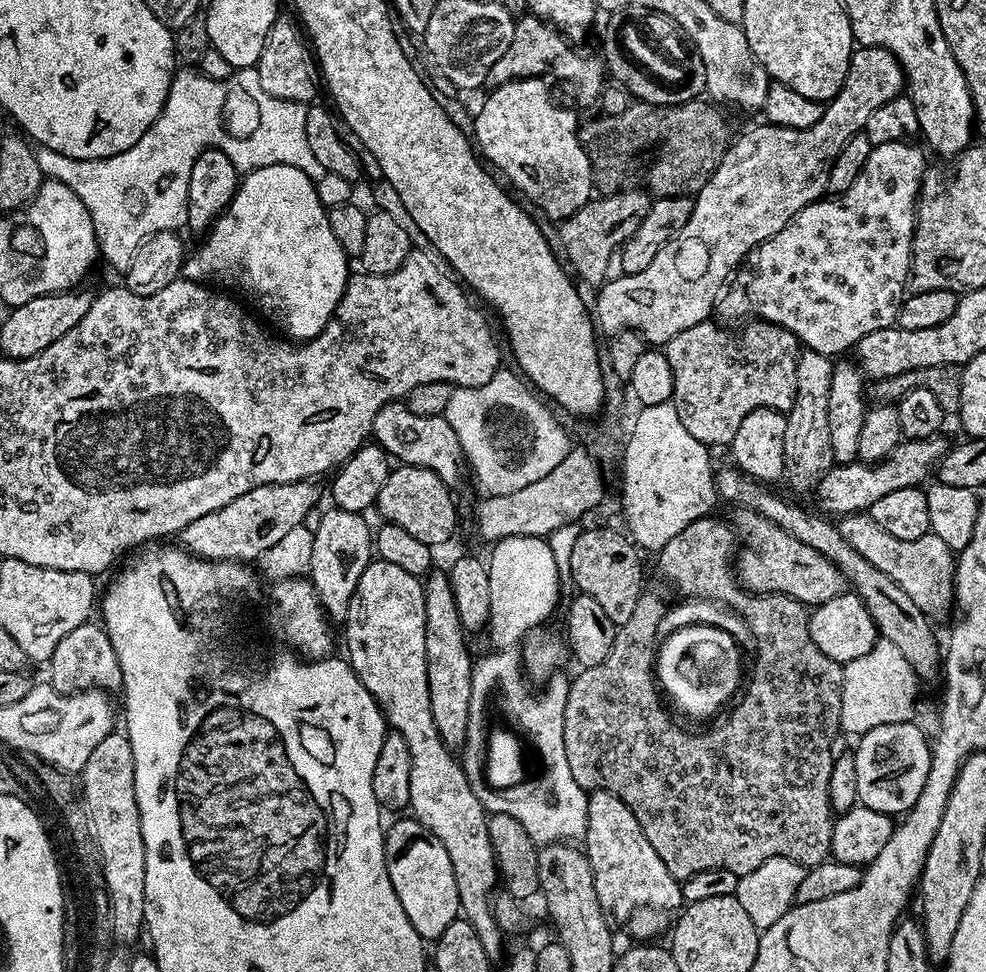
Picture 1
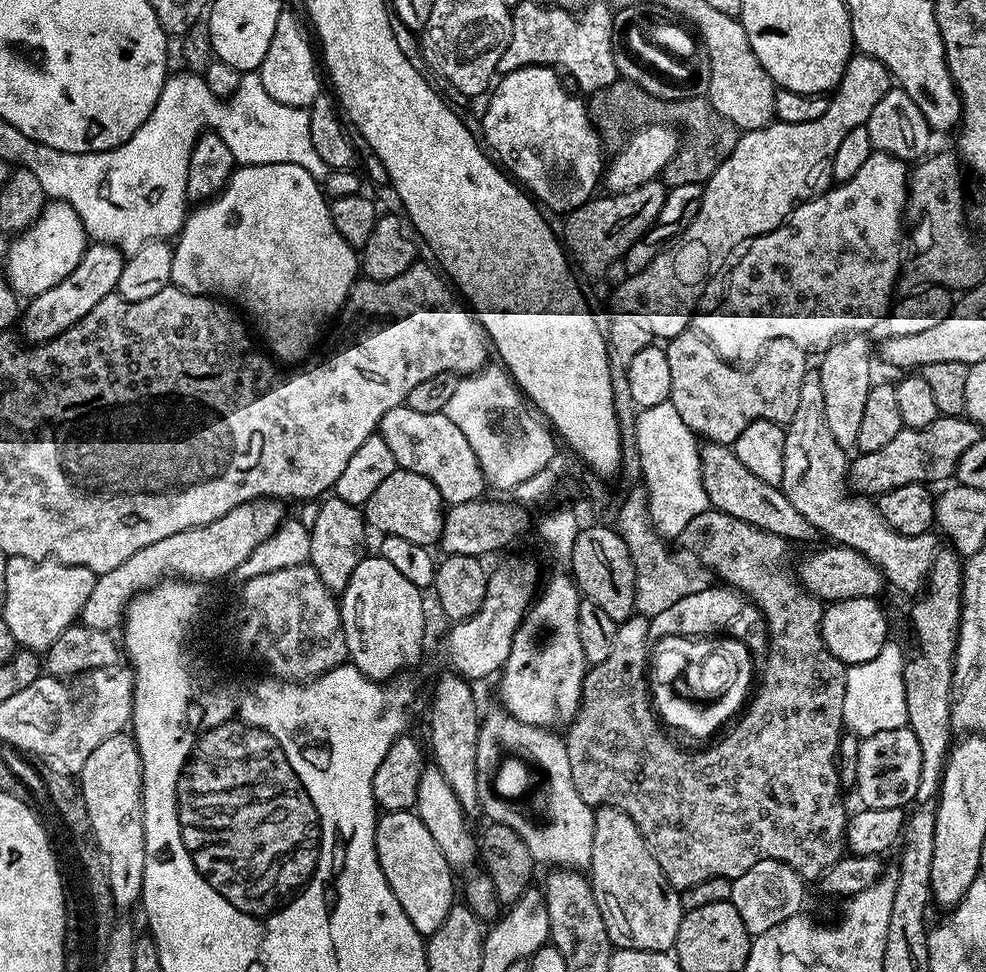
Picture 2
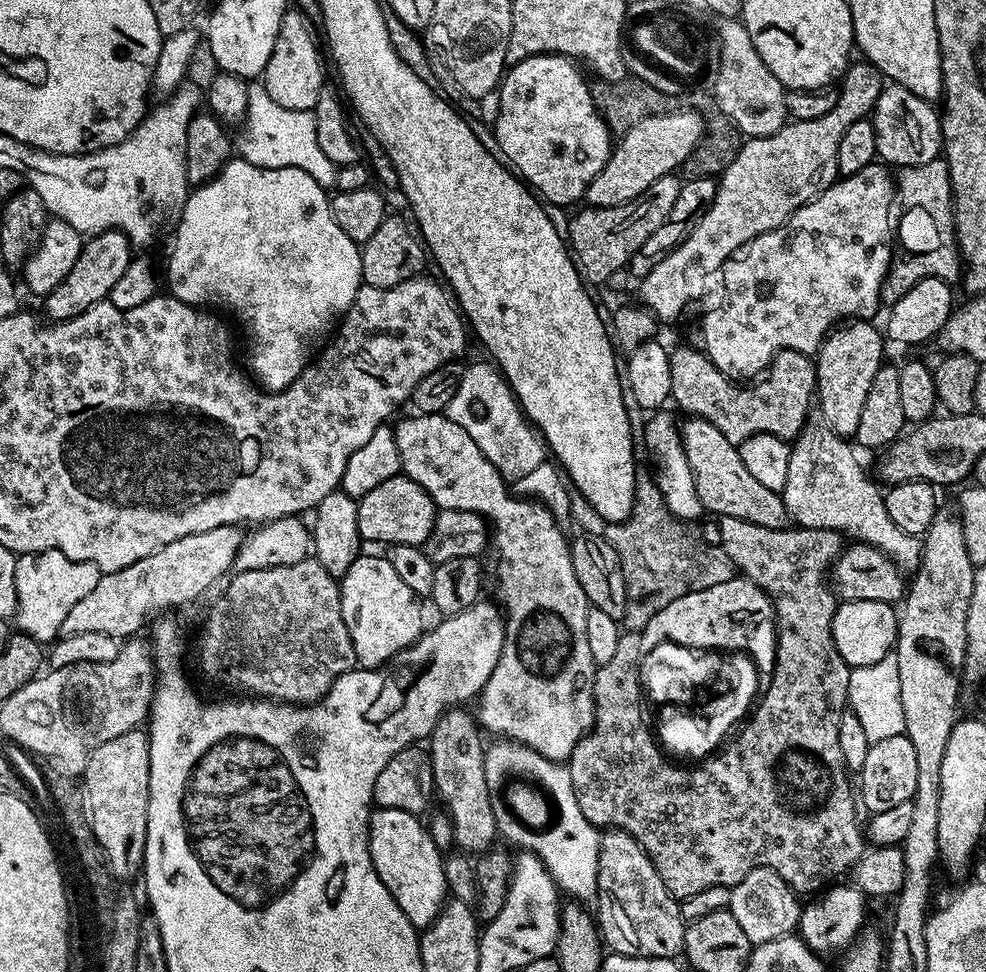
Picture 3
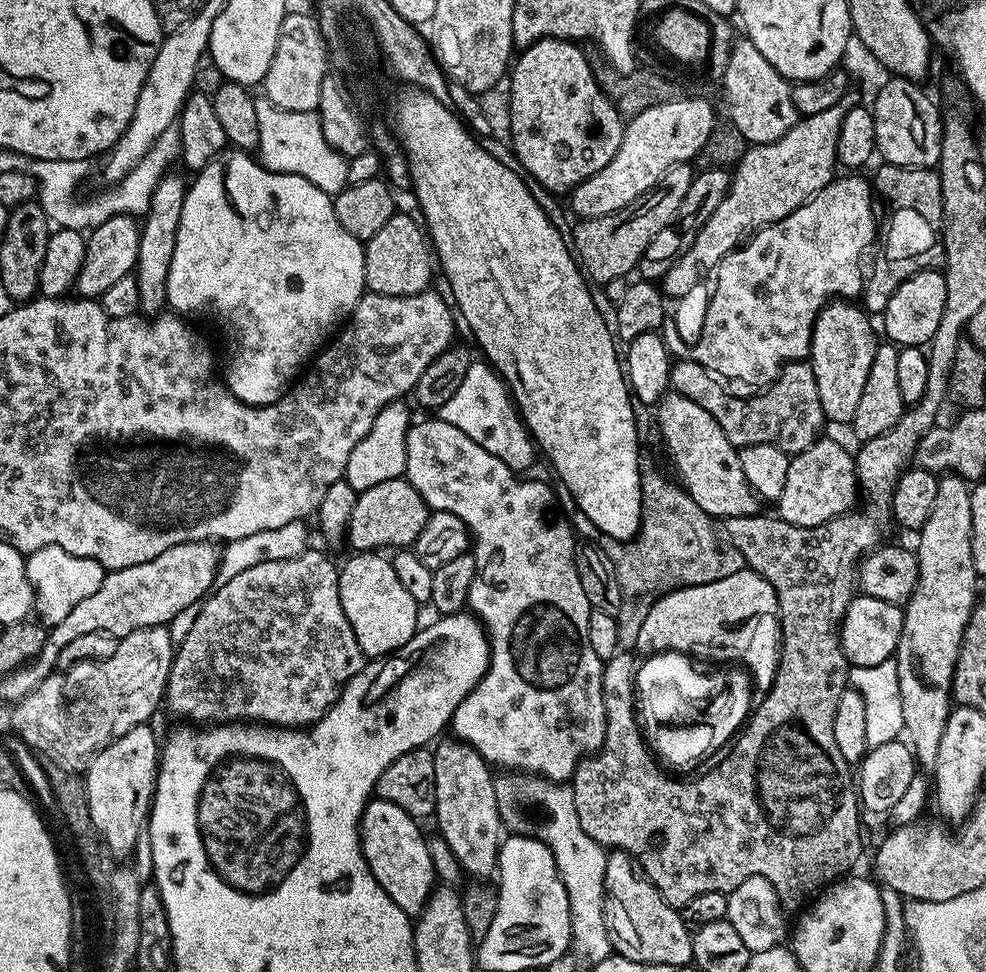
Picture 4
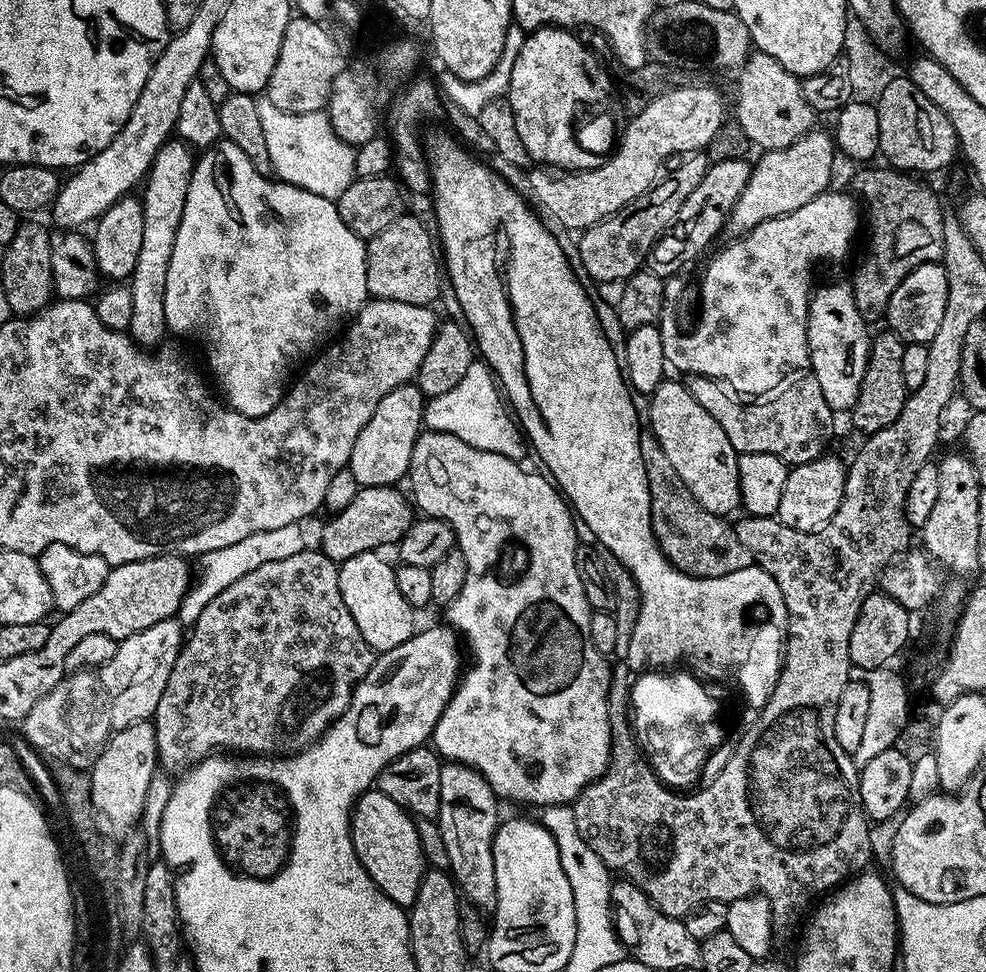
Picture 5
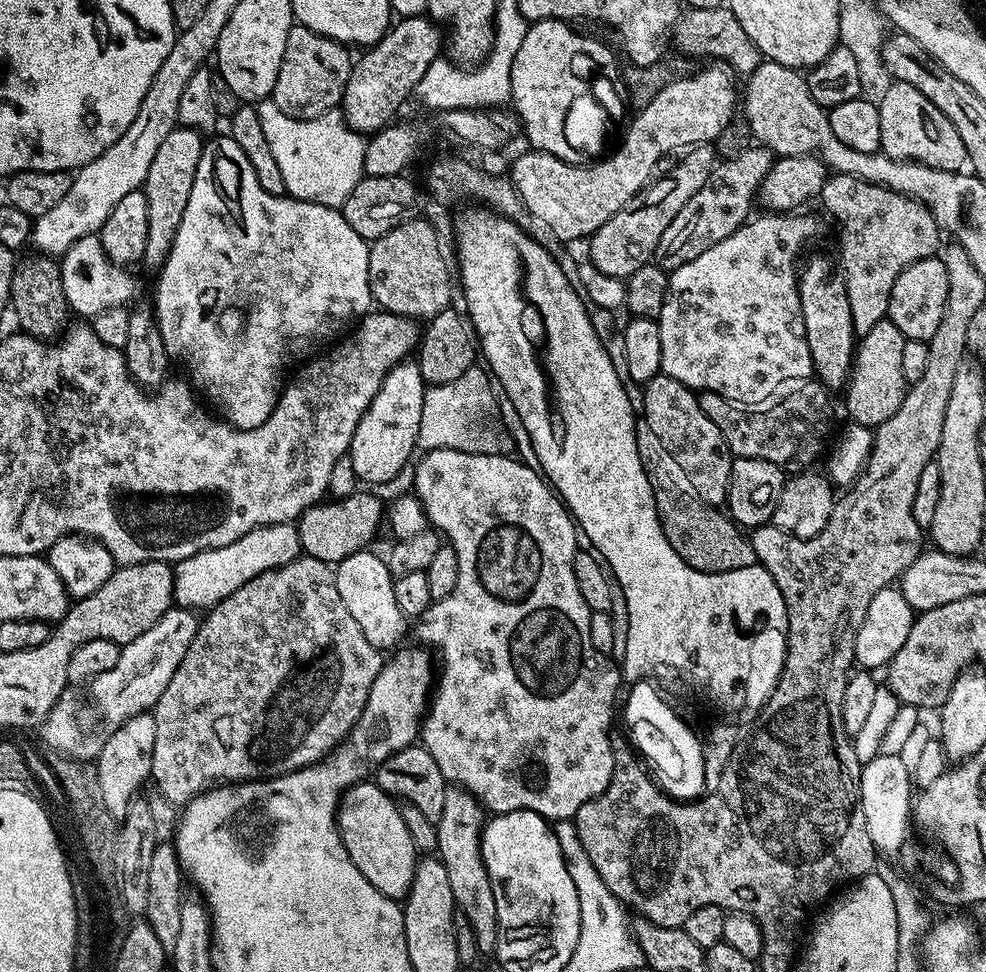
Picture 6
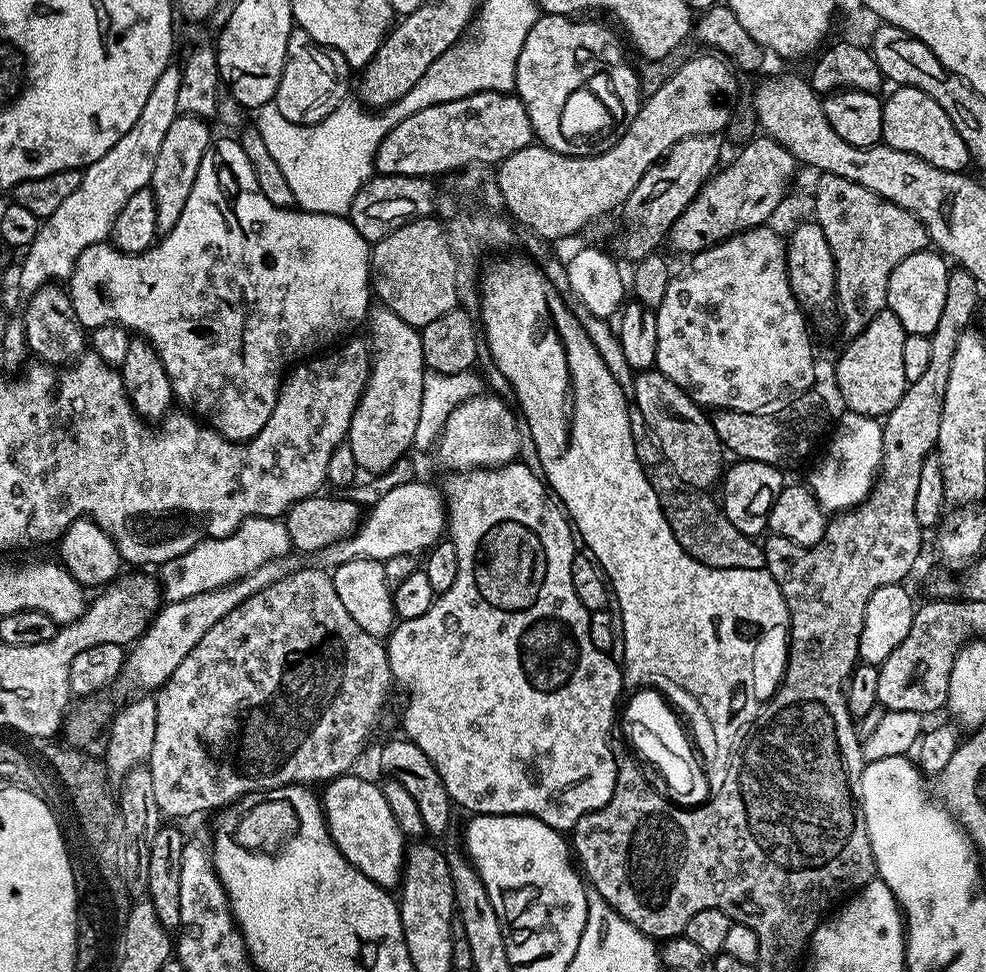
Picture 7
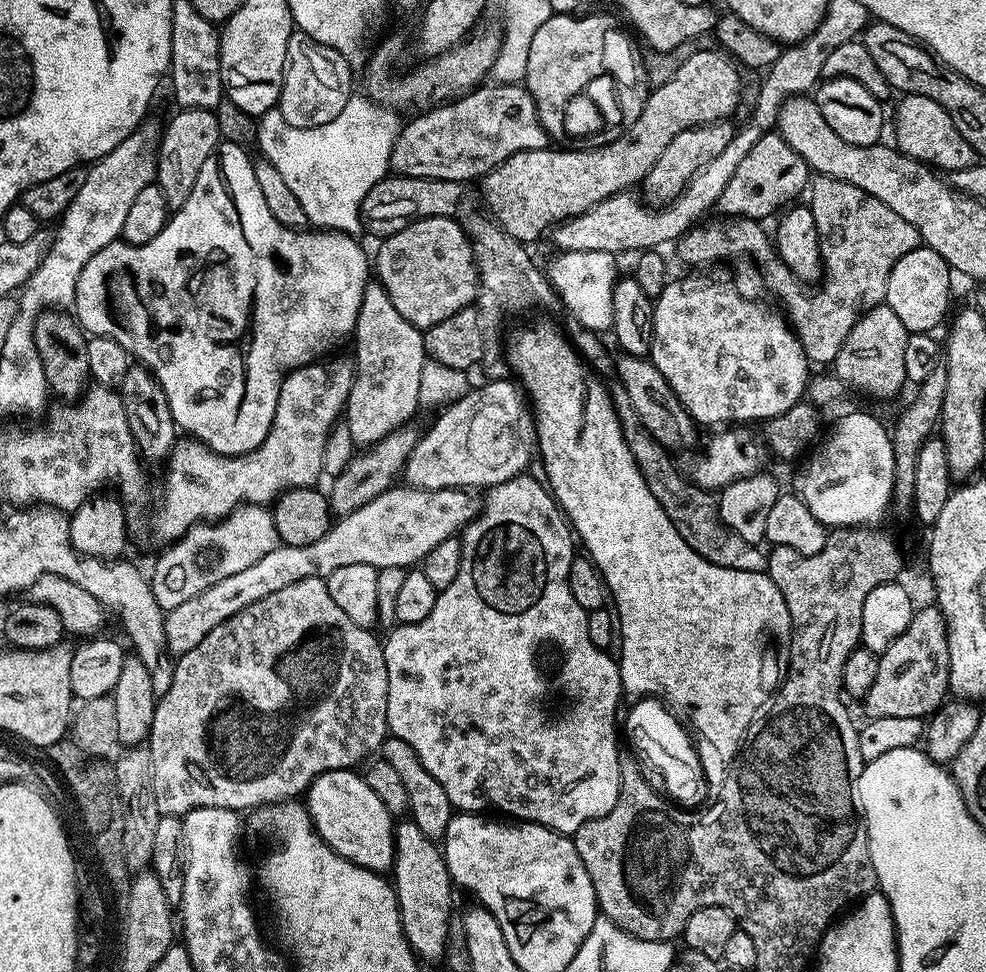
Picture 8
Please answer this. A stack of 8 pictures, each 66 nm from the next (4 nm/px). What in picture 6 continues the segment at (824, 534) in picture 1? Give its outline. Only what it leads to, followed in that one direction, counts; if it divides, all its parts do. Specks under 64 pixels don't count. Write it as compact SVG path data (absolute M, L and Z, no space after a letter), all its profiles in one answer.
M663 374L643 385L642 392L643 423L654 430L662 446L666 446L670 458L678 462L681 477L690 482L694 494L702 498L704 504L723 505L728 499L728 483L734 457L728 449L726 438L722 438L722 430L718 430L718 426L714 426L714 422L710 422L710 418L706 418L706 414L700 409L697 393L682 382Z

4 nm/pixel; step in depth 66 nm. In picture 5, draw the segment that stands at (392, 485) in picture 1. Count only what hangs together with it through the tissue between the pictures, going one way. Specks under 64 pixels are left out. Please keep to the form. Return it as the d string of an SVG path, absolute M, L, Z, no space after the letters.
M396 486L360 488L350 506L327 517L329 520L320 532L319 551L325 552L334 561L343 562L363 552L384 550L387 544L399 545L414 519L413 501L405 493L404 497L400 490Z

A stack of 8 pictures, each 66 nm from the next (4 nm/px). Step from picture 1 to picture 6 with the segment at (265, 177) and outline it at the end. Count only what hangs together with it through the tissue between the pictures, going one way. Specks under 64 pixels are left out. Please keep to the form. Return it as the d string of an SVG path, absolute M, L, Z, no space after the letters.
M228 134L215 136L204 145L202 158L198 162L198 174L194 178L194 190L190 190L190 202L186 202L186 214L182 214L182 226L178 226L178 234L174 234L174 246L166 262L158 269L157 276L160 277L156 280L156 304L154 303L156 325L162 334L164 349L169 357L175 363L177 360L188 371L187 379L191 387L235 428L257 428L262 426L262 422L266 422L266 418L270 418L276 405L278 385L281 383L280 368L286 367L291 360L303 361L309 355L307 352L311 350L315 340L324 344L323 346L331 345L341 333L351 329L360 317L367 316L373 307L374 301L368 281L370 244L360 237L354 226L350 226L350 222L346 222L343 211L333 210L321 204L294 202L287 194L275 196L267 193L259 185L254 166L247 161L242 147Z

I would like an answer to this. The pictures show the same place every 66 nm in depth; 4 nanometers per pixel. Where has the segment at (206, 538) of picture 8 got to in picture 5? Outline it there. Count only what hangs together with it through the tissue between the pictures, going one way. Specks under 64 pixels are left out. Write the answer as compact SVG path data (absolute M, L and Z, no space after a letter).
M300 524L290 526L278 526L278 530L262 530L250 534L250 538L242 538L239 542L234 542L234 546L222 546L222 550L205 552L199 557L200 577L195 577L194 583L189 587L188 592L182 598L178 619L181 625L191 626L198 622L198 614L226 590L238 578L243 578L245 574L250 574L250 570L258 570L258 566L263 566L265 562L278 562L281 558L291 558L292 555L305 551L304 532Z

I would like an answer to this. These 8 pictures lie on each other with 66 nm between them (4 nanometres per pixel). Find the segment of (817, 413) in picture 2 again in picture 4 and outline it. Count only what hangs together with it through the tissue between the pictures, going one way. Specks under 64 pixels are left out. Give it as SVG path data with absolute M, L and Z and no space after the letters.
M821 438L789 459L786 490L782 490L782 498L778 501L778 515L794 526L809 528L853 511L857 500L858 481L853 453L848 453L836 440Z

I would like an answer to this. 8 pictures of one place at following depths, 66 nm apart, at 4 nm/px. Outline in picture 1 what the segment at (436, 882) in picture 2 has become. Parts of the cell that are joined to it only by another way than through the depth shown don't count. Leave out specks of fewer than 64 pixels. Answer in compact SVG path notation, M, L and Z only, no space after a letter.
M407 819L387 825L384 834L386 870L390 886L394 886L398 902L402 902L402 910L406 910L406 918L410 918L410 926L418 930L425 942L435 942L442 930L461 915L458 882L454 878L454 866L450 866L446 846L425 830L419 820Z

